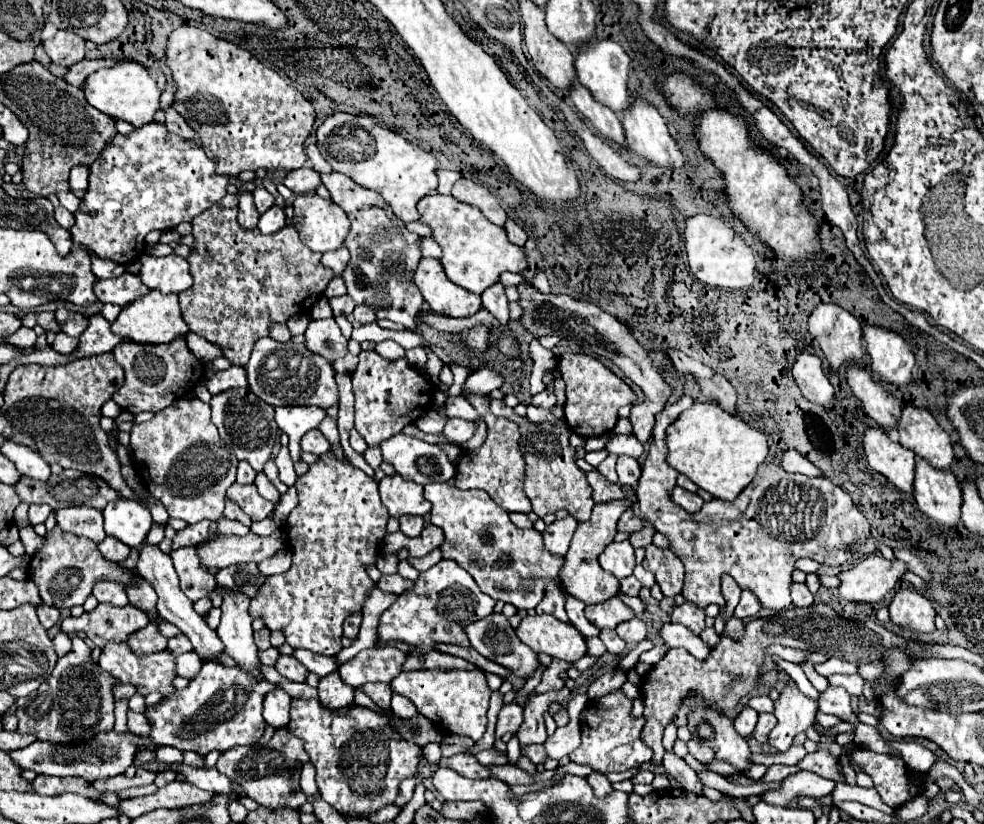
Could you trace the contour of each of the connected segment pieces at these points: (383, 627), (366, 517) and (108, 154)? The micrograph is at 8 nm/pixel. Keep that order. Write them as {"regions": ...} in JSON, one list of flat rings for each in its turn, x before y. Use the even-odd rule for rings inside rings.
{"regions":[[[440,561,432,569,420,573,414,587,402,593,390,609,380,617,378,637,382,641,398,639,414,647,412,653,434,651,434,643,450,643,470,647,464,627,494,611,496,601,482,593,476,581,454,561]],[[332,451,318,457,318,461,312,463,302,477,298,477,294,487,298,491,300,503,282,525,284,537,292,551,292,567,286,573,274,575,264,583,258,597,250,601,250,615,260,617,268,629,282,631,286,643,294,649,308,649,318,655,334,657,342,649,340,639,344,619,356,611,362,611,362,603,368,591,376,585,368,577,366,565,374,565,376,557,382,551,390,515,380,503,378,483,354,465,342,463]],[[148,123,130,135,114,135,114,139,106,143,106,151,102,151,102,155,98,155,98,159,90,165,88,189,78,211,74,213,76,223,70,229,74,245,90,247,100,259,128,265,144,255,144,237,150,231,166,231,182,221,192,221,202,211,218,203,226,195,226,187,228,177,216,173,214,161,206,155,202,145,198,145,194,139,188,141,170,133,166,125]]]}

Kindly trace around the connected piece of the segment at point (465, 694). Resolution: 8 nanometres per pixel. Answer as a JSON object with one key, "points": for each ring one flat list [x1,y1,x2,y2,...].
{"points":[[426,669,426,671,402,671,390,683,394,693,408,697,416,709,432,719,436,727,444,733,466,735,472,741,478,741,488,725,488,699,490,687,486,683,486,675,478,669]]}

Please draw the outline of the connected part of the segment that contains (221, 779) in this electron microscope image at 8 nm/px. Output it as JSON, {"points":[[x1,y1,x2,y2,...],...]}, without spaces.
{"points":[[180,765,174,767,174,771,186,775,186,781,190,781,192,785,204,789,204,791,212,791,212,793,230,793,230,779,226,779,226,775,222,775,216,767,204,767,204,769,194,769,188,765]]}

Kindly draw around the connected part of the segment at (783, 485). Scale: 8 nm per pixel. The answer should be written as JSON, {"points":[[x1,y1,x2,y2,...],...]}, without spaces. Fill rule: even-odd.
{"points":[[650,449,642,465,642,477,638,481,636,497,640,503,642,519,652,523,658,533,664,533,670,539,670,549,684,563,686,579,684,579,682,595,686,597,686,601,692,601,698,607,706,607,710,603,718,605,720,577,728,573,736,579,736,583,742,589,752,589,756,597,762,601,764,609,782,611,792,605,790,575,798,559,810,557,822,565,840,567,864,545,864,541,870,535,870,523,856,509,850,495,826,477,806,477,802,473,786,473,778,465,764,463,758,469,754,481,740,493,740,497,734,503,714,499,710,503,704,503,704,507,694,515,686,513,670,499,670,493,676,485,676,477,678,477,678,471,674,471,674,467,666,463,666,449]]}

